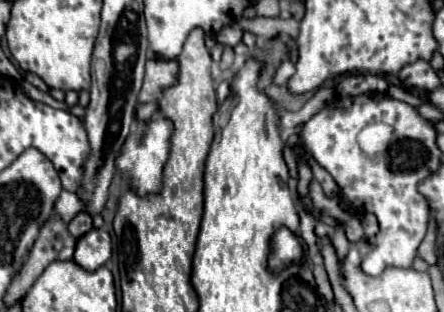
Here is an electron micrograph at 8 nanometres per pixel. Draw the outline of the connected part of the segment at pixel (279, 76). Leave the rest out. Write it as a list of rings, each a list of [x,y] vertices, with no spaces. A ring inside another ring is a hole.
[[[290,60],[284,61],[280,67],[278,68],[275,77],[274,77],[274,83],[278,85],[286,84],[288,79],[294,75],[296,69],[294,63]]]

